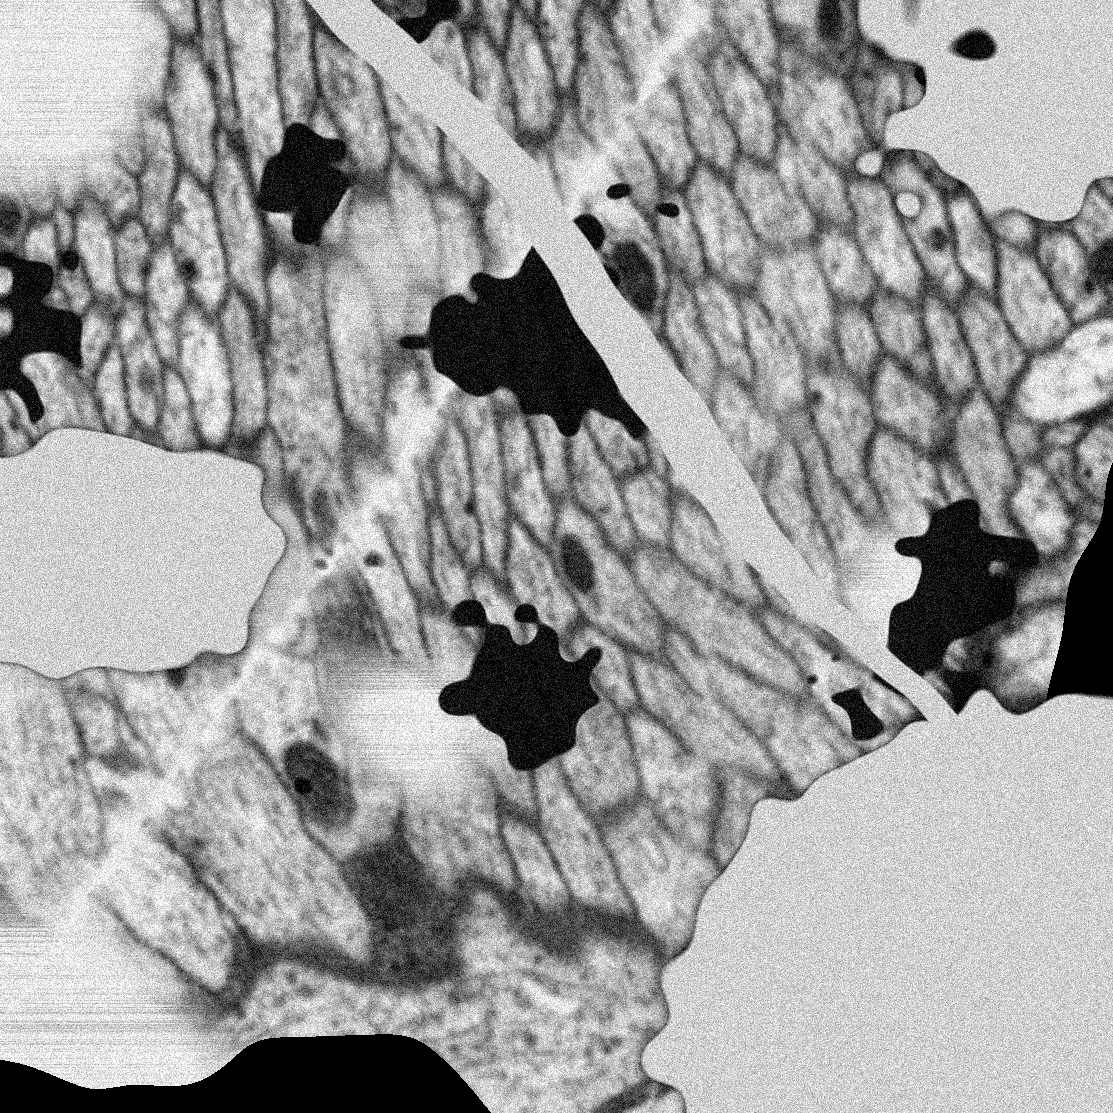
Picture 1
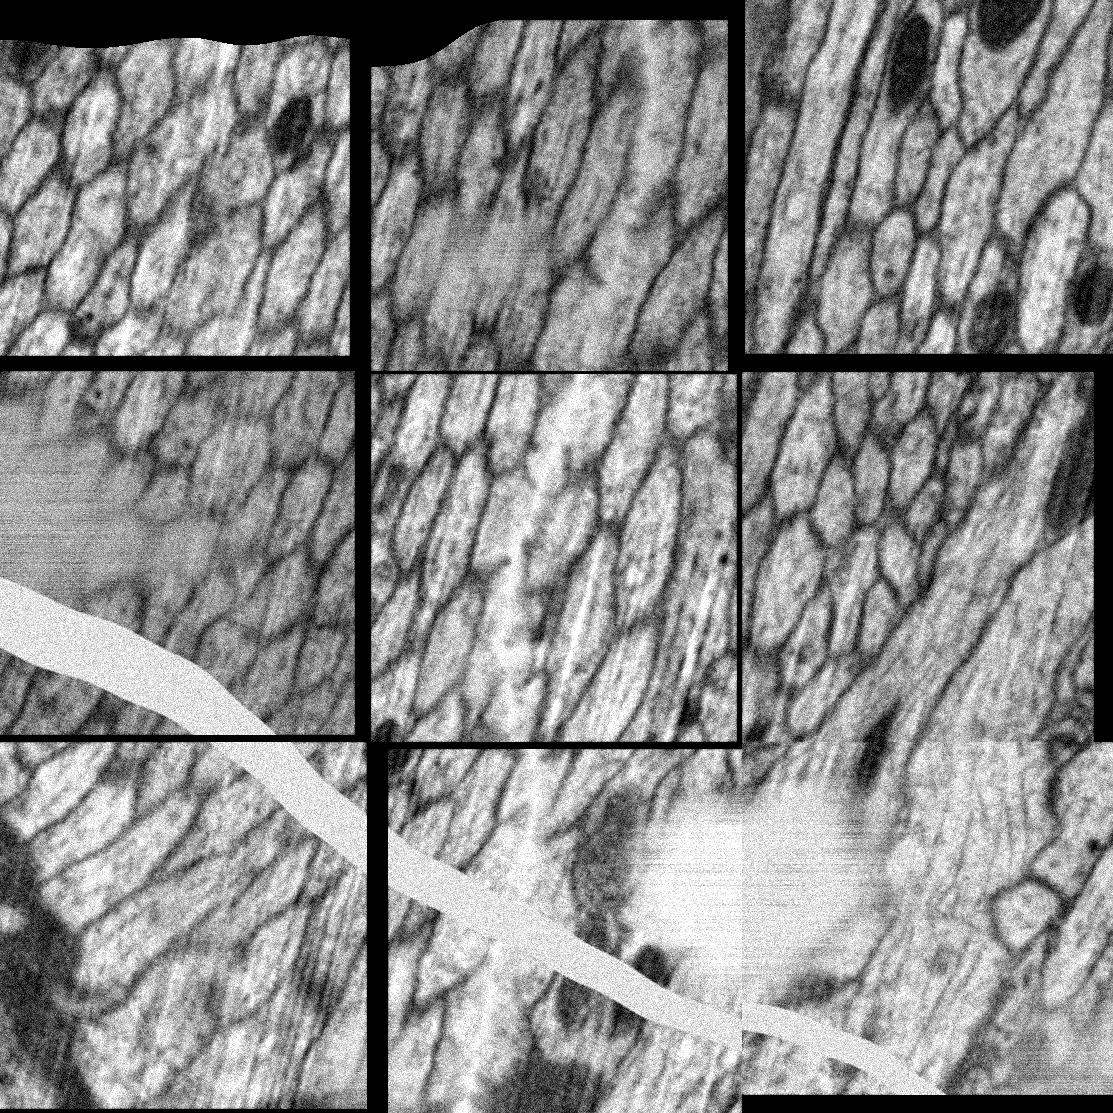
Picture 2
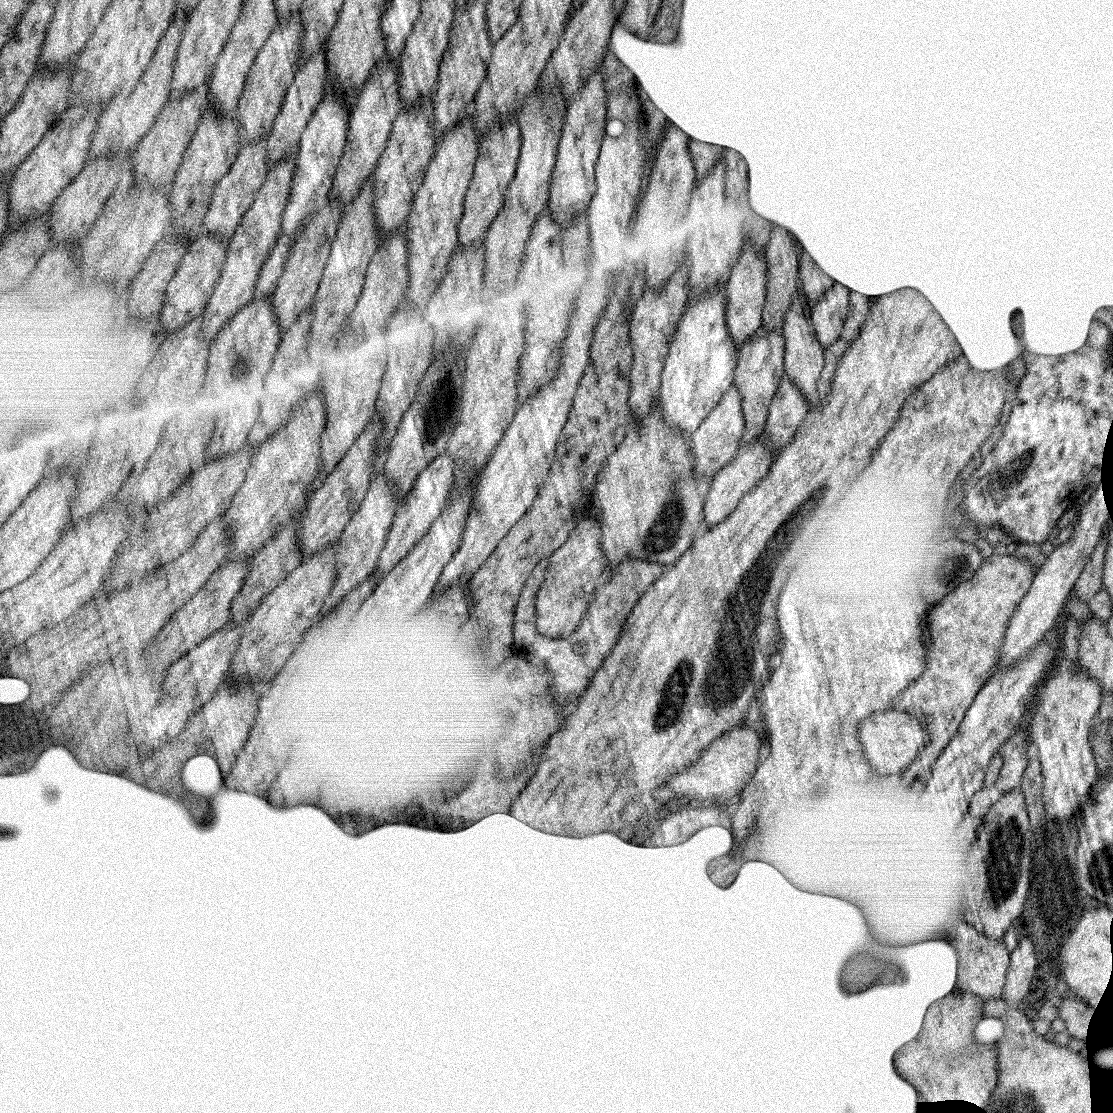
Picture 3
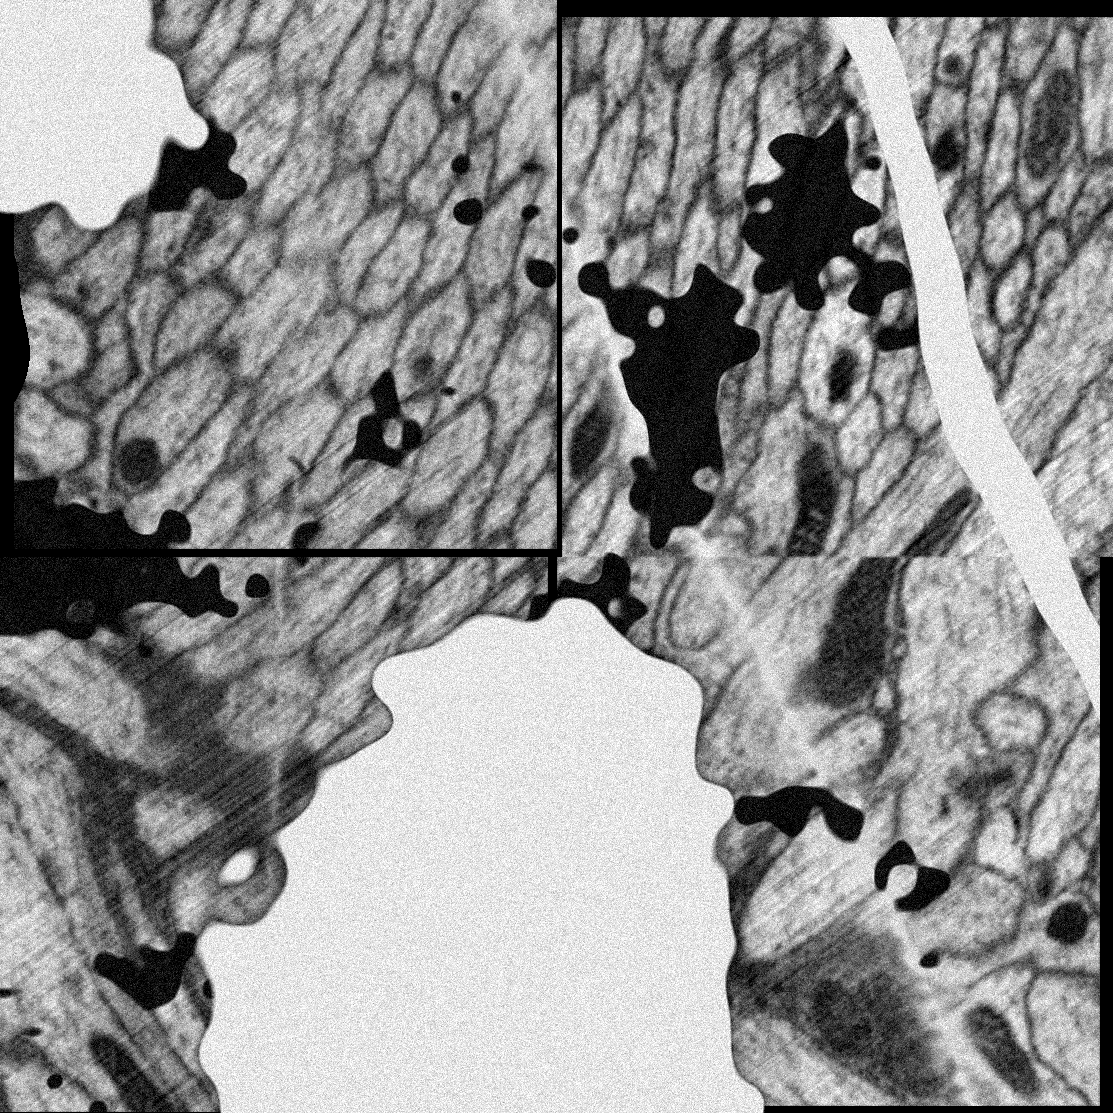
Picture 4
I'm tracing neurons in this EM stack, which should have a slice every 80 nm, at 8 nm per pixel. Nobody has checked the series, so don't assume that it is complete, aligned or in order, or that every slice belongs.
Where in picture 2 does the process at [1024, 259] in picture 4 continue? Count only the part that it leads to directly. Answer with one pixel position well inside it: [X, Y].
[926, 513]

